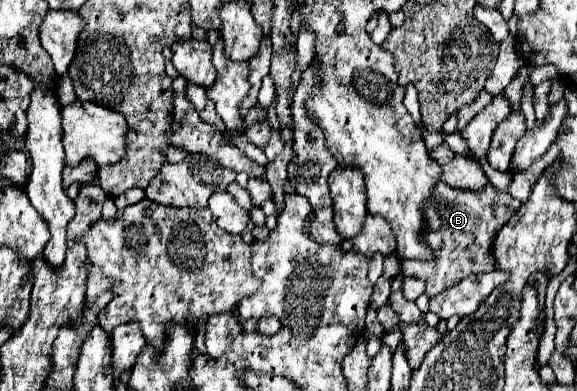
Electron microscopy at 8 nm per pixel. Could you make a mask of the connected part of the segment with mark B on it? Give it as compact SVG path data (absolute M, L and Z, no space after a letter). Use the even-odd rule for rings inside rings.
M437 183L429 199L425 201L423 239L431 247L435 261L401 261L403 277L417 277L425 281L425 293L429 297L449 289L461 279L493 269L493 221L495 221L495 195L503 195L487 185L483 191L453 189L445 183ZM479 195L485 195L483 207L479 207Z

